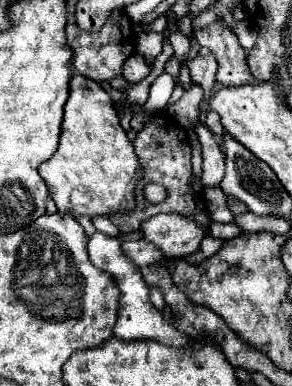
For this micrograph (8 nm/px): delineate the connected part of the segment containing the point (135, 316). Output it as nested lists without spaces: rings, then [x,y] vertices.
[[[94,232],[88,240],[88,256],[90,256],[90,262],[96,266],[96,268],[104,268],[104,272],[112,274],[116,278],[116,284],[122,292],[122,298],[120,298],[120,310],[118,310],[118,322],[114,326],[114,336],[116,338],[122,338],[122,340],[144,340],[144,338],[152,338],[152,340],[158,340],[166,346],[172,346],[172,348],[186,348],[190,346],[190,338],[188,334],[176,330],[176,326],[168,320],[164,320],[162,312],[158,312],[150,298],[148,298],[148,288],[142,280],[142,274],[140,270],[130,264],[128,258],[124,258],[122,250],[120,250],[120,240],[118,238],[110,238],[102,232]]]

